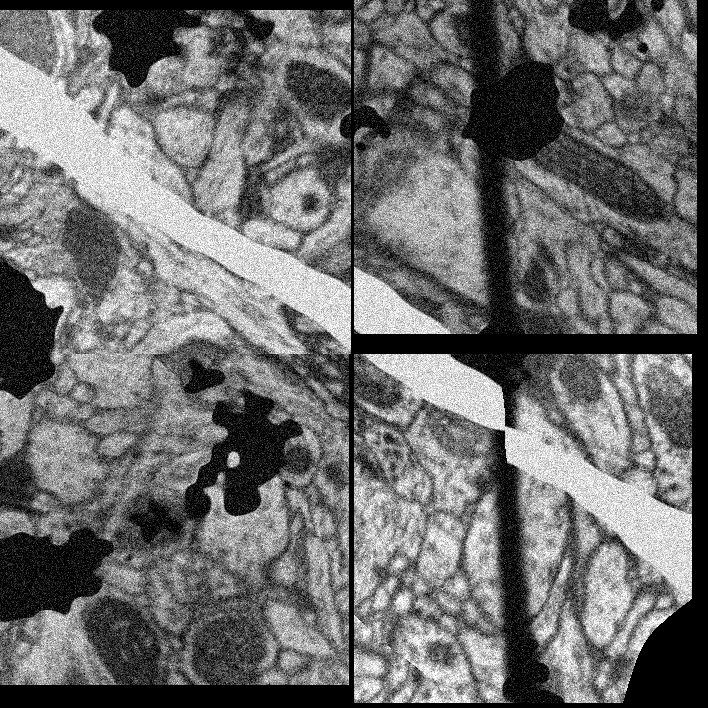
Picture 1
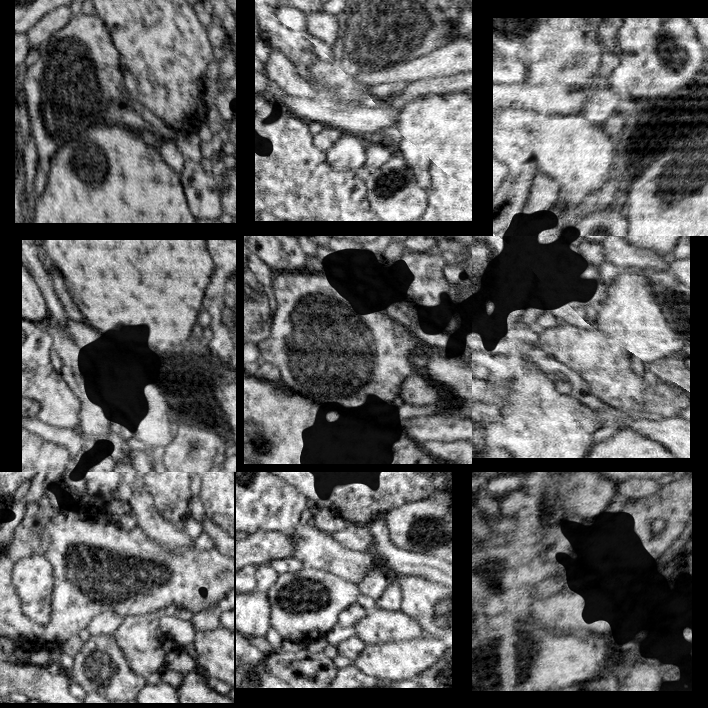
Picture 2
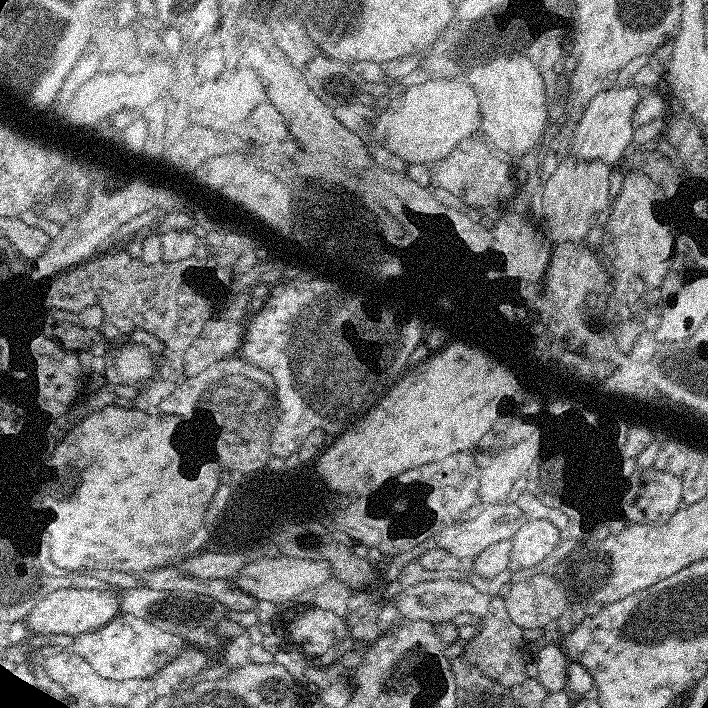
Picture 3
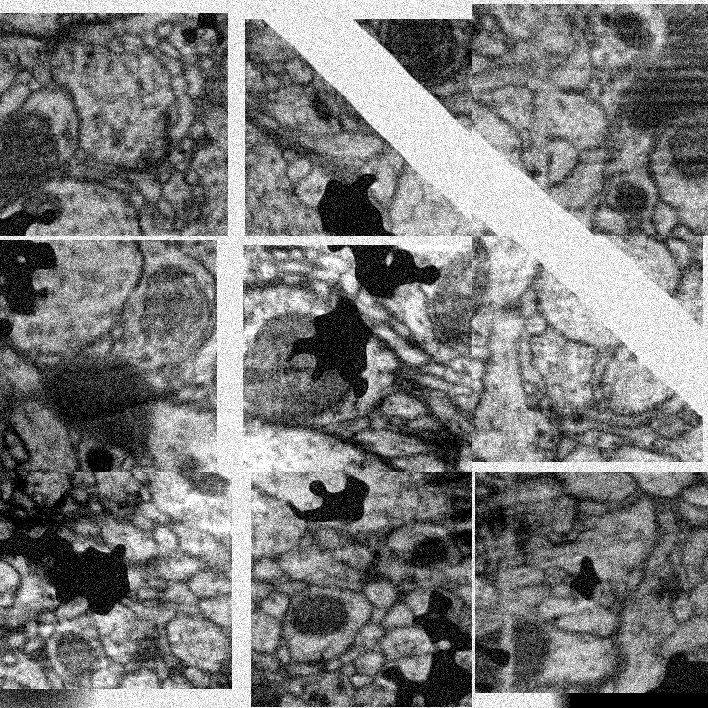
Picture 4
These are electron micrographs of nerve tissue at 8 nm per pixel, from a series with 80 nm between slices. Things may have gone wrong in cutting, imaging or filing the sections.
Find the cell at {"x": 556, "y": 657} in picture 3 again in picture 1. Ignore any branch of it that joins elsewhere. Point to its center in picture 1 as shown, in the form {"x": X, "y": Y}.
{"x": 591, "y": 51}

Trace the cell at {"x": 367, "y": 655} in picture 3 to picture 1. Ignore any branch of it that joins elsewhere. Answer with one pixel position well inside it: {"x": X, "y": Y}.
{"x": 625, "y": 190}

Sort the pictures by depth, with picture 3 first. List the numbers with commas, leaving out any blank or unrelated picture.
3, 4, 2, 1

